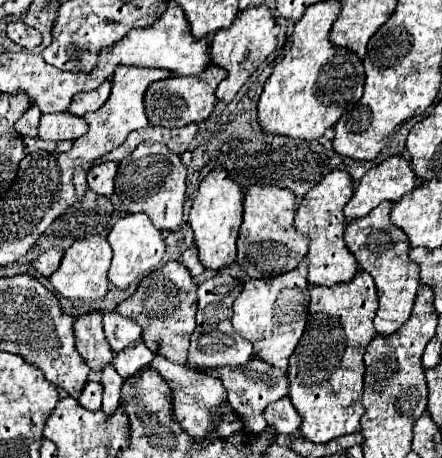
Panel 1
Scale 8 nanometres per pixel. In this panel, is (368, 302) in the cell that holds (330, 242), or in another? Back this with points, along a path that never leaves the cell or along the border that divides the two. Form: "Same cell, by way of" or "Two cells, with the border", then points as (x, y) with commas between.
Two cells, with the border (309, 285), (331, 288), (337, 287), (338, 284), (349, 284), (354, 279), (354, 276), (357, 276), (357, 273), (360, 270)

